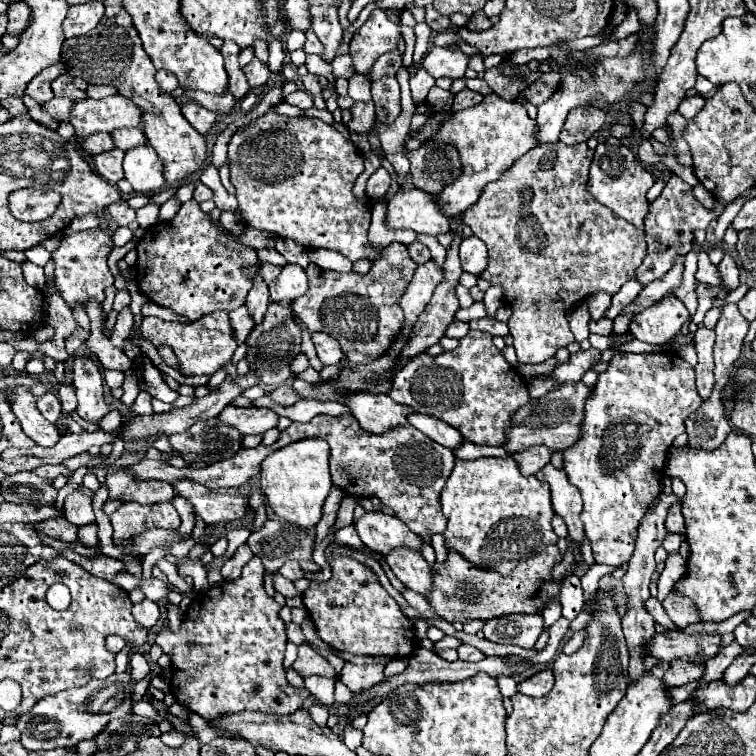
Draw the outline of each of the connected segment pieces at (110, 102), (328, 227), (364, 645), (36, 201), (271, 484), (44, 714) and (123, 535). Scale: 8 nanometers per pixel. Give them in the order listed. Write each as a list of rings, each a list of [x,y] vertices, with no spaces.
[[[120,93],[104,97],[100,101],[96,101],[96,99],[78,101],[72,105],[70,119],[68,119],[68,123],[74,127],[74,139],[76,141],[82,141],[94,133],[114,133],[116,129],[122,129],[122,127],[140,127],[140,121],[142,121],[140,107],[132,105],[132,101],[122,97]]]
[[[268,111],[250,125],[238,129],[228,143],[230,181],[236,187],[238,207],[244,221],[256,229],[270,231],[280,237],[288,237],[304,245],[306,249],[334,249],[346,255],[350,261],[370,259],[374,261],[380,251],[368,245],[370,209],[368,197],[354,199],[352,187],[356,177],[364,171],[364,157],[344,139],[332,125],[312,117],[286,117],[276,111]]]
[[[332,555],[330,567],[330,581],[310,583],[310,587],[302,593],[302,603],[310,613],[318,637],[340,653],[384,657],[388,661],[412,655],[418,643],[414,625],[380,585],[374,571],[346,555]]]
[[[18,189],[10,195],[10,211],[16,219],[22,221],[42,221],[48,219],[58,203],[60,195],[54,191],[38,191],[38,189]]]
[[[316,437],[286,445],[262,461],[262,493],[280,519],[302,529],[310,529],[322,519],[322,507],[332,489],[328,461],[328,445]]]
[[[128,673],[110,675],[102,681],[94,679],[84,687],[60,691],[52,697],[42,697],[28,713],[18,717],[16,727],[22,731],[20,743],[28,751],[74,747],[82,739],[94,739],[110,719],[126,717],[132,709],[132,679]]]
[[[122,503],[110,515],[114,535],[112,541],[128,541],[128,537],[136,537],[136,533],[144,533],[146,529],[178,529],[180,515],[172,503],[156,503],[156,505],[140,505],[140,503]]]

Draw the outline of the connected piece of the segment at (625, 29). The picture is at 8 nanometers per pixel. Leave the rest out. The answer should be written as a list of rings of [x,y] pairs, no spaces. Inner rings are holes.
[[[629,9],[626,16],[625,20],[622,21],[618,27],[614,27],[614,31],[610,33],[610,37],[614,37],[614,39],[624,39],[624,37],[628,37],[630,33],[637,33],[641,30],[635,9]]]

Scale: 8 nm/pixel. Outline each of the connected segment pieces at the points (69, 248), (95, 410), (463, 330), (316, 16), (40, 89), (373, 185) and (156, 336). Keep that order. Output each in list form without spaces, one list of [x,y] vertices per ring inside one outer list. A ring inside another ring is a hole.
[[[88,229],[88,231],[80,231],[74,233],[70,237],[66,237],[64,241],[60,241],[58,251],[52,253],[52,259],[56,263],[56,285],[60,289],[62,299],[72,307],[74,301],[84,303],[86,299],[98,299],[104,301],[104,291],[106,287],[114,285],[114,275],[108,269],[108,255],[112,251],[112,239],[110,235],[106,235],[102,229]]]
[[[76,357],[72,365],[72,375],[78,397],[76,413],[86,421],[96,423],[110,411],[102,397],[102,371],[94,357]]]
[[[452,321],[452,325],[448,325],[448,329],[446,329],[446,337],[460,339],[460,337],[464,337],[468,331],[470,331],[468,323],[462,323],[462,321]]]
[[[332,5],[312,7],[312,29],[324,45],[324,51],[320,53],[320,57],[326,63],[330,63],[336,57],[338,47],[342,43],[342,27],[336,15],[336,7]]]
[[[58,61],[56,65],[50,65],[48,69],[40,71],[26,87],[26,93],[36,99],[38,103],[44,103],[44,101],[50,101],[54,95],[52,95],[52,89],[50,89],[50,83],[60,75],[60,73],[66,73],[66,67],[62,61]]]
[[[380,167],[370,175],[365,192],[371,200],[381,201],[386,195],[388,187],[390,187],[390,175],[388,175],[388,171],[384,167]]]
[[[224,311],[208,313],[198,321],[190,323],[168,323],[158,317],[144,317],[140,329],[142,335],[150,339],[154,345],[168,343],[174,349],[184,375],[212,375],[218,367],[226,365],[232,359],[238,347],[236,337],[232,337],[232,323],[228,321],[228,313]]]

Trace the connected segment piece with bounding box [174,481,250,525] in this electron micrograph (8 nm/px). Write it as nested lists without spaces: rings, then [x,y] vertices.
[[[178,481],[174,487],[176,487],[180,497],[184,497],[186,501],[190,501],[194,505],[196,513],[208,525],[228,523],[228,521],[240,519],[240,517],[244,517],[246,509],[250,507],[246,497],[228,495],[224,491],[212,491],[200,483]]]

